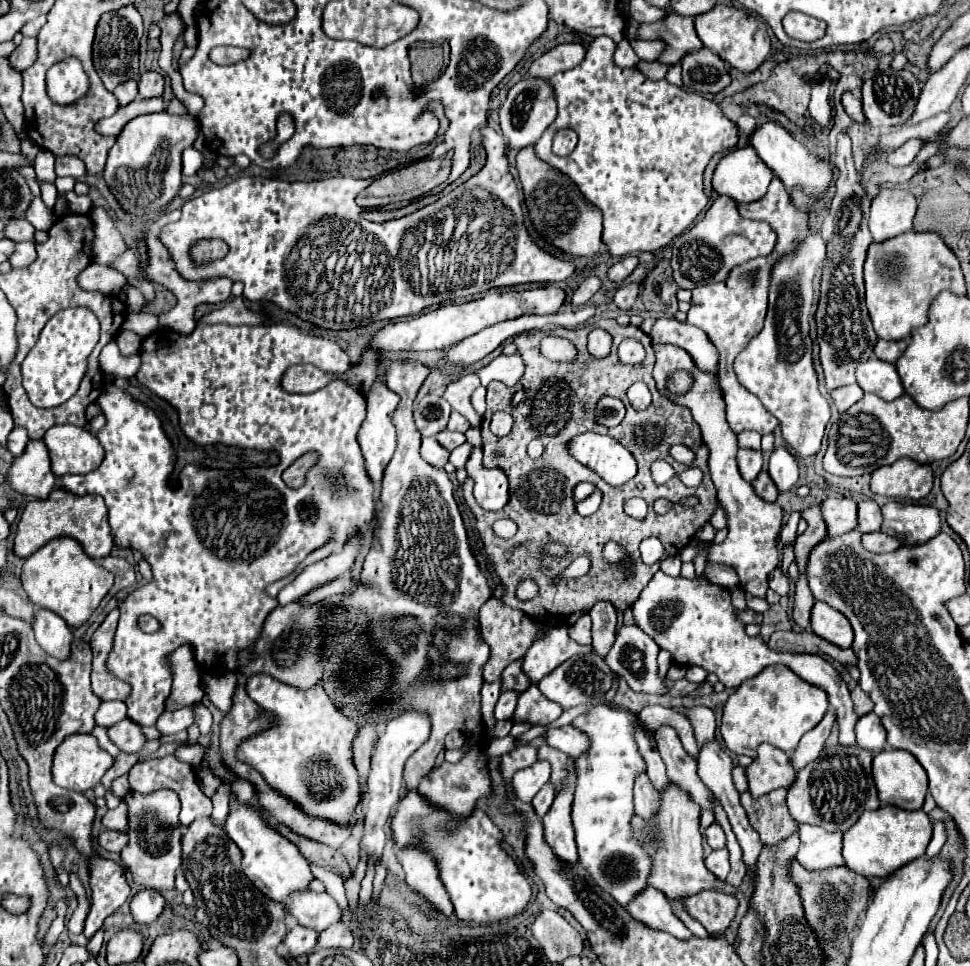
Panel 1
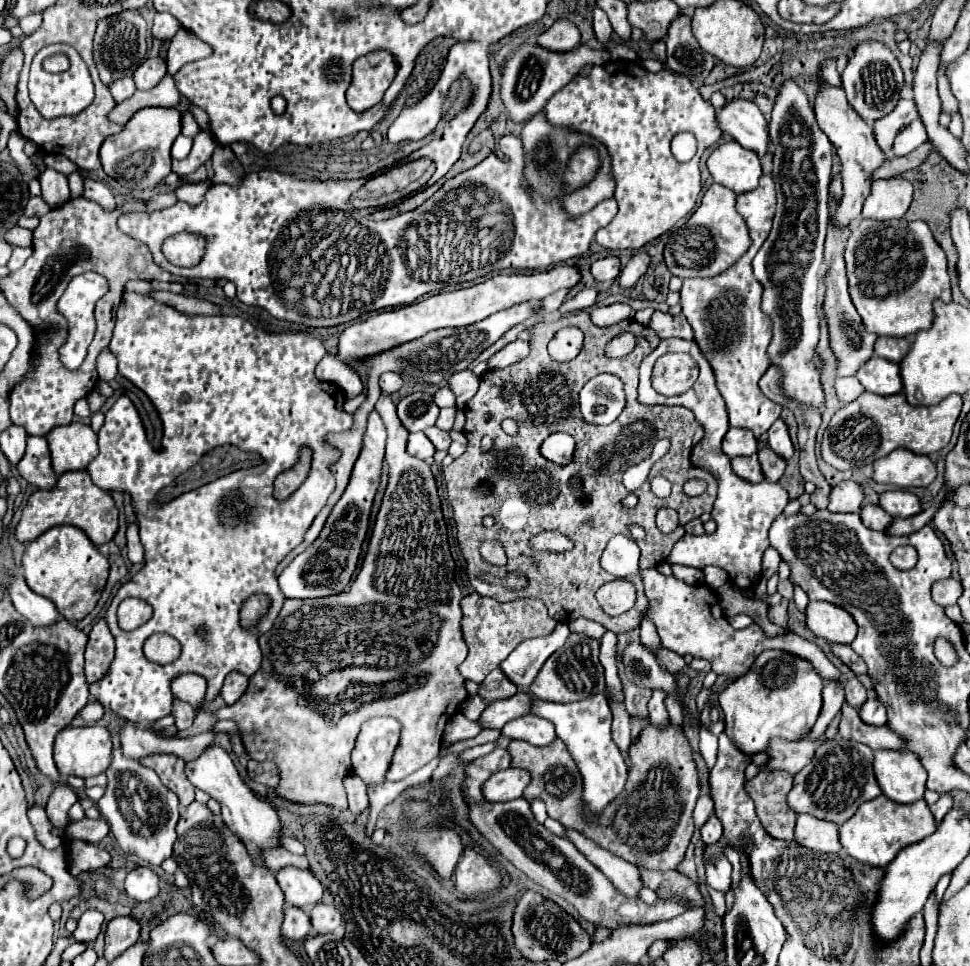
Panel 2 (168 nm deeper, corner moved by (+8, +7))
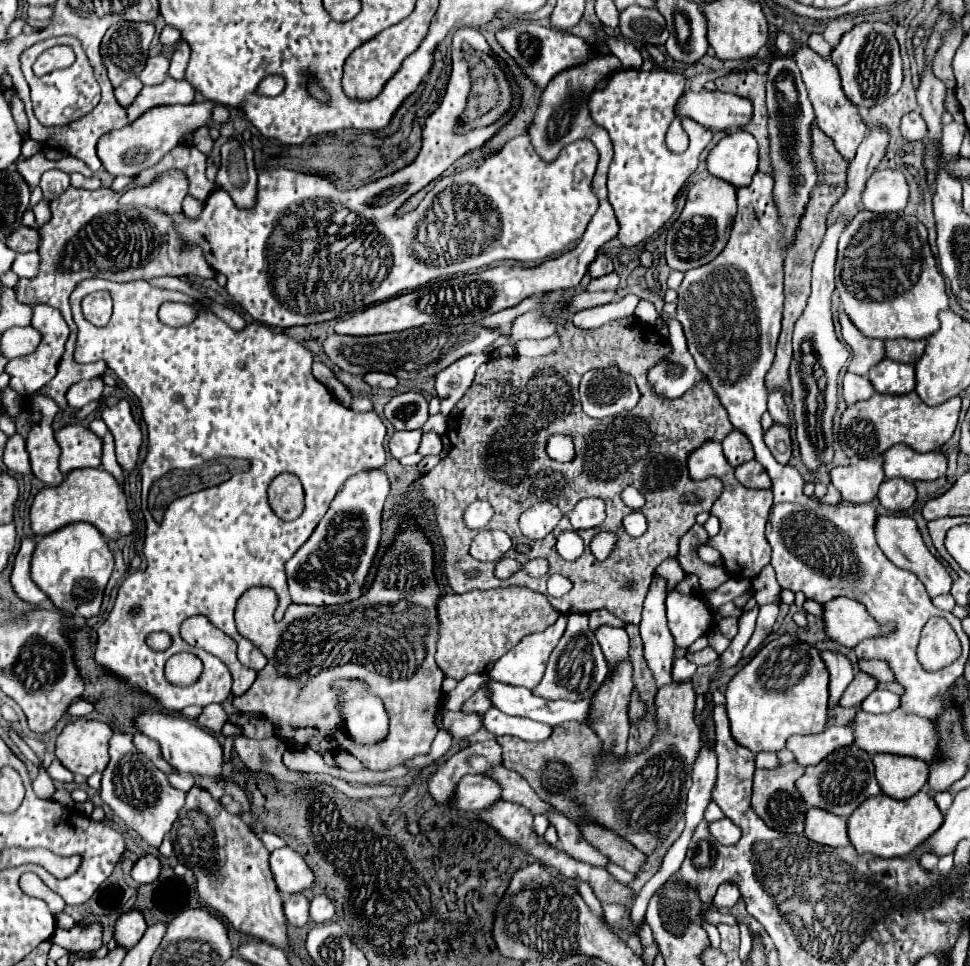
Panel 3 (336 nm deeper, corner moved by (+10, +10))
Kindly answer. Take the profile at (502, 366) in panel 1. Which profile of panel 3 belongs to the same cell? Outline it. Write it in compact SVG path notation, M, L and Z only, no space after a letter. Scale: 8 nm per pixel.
M559 332L541 338L541 340L523 340L517 342L517 354L523 356L547 356L549 352L555 352L561 346L561 336Z

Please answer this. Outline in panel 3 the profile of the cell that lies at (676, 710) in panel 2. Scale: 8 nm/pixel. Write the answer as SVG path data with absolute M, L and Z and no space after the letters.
M677 658L673 662L673 680L687 680L695 674L697 666L693 662L689 662L687 658Z

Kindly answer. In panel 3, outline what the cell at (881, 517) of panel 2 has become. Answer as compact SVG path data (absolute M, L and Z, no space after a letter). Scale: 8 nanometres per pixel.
M879 516L877 520L877 526L875 526L875 532L877 532L877 544L879 548L883 550L883 554L899 568L903 570L909 570L913 572L927 588L927 594L931 598L939 596L939 594L947 594L951 590L951 576L949 572L945 570L945 566L929 552L929 548L925 546L923 538L921 538L921 532L917 528L917 522L911 518L911 516Z

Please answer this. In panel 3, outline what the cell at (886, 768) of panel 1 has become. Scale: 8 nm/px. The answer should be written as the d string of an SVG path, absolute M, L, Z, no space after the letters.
M875 754L873 764L881 790L891 798L911 798L927 784L929 766L923 760L911 756Z

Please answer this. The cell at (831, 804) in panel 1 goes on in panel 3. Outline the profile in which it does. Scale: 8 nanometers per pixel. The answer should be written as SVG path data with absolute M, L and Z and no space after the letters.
M857 746L835 750L821 764L809 766L805 770L805 774L797 780L797 790L801 792L803 800L809 806L823 808L823 810L833 812L833 814L843 816L843 818L849 818L853 814L853 810L863 800L867 800L869 796L881 794L881 788L879 788L879 784L875 780L875 770L873 770L871 756L867 752L863 752L863 750L859 750Z

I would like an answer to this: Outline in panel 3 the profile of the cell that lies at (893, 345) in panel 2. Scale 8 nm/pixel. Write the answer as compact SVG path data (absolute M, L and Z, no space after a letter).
M889 340L885 342L887 358L897 362L915 364L925 352L925 340Z

